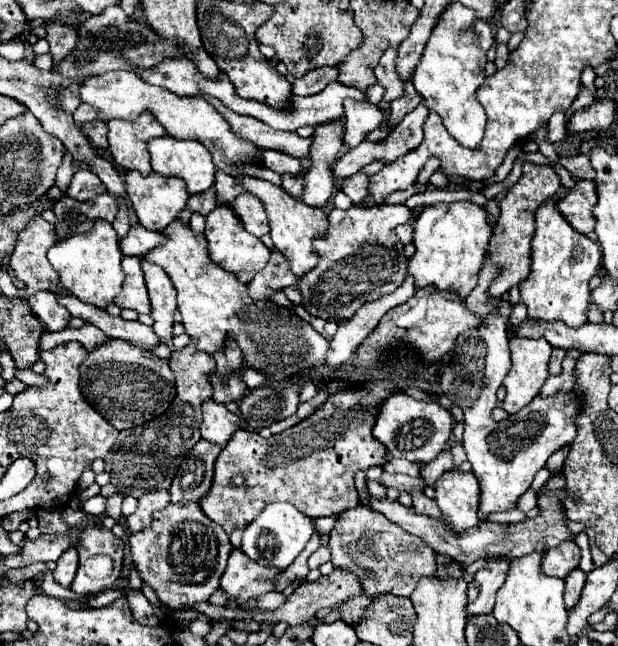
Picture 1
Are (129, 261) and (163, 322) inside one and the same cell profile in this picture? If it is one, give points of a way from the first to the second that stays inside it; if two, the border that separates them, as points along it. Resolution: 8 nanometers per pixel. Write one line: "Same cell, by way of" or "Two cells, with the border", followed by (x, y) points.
Two cells, with the border (139, 257), (142, 272), (144, 273), (145, 283), (148, 289), (148, 294), (150, 297), (150, 302), (152, 305), (152, 313), (150, 315)

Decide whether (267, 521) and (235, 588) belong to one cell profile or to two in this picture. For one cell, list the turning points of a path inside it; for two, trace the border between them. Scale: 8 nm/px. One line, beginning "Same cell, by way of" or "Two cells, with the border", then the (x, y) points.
Two cells, with the border (240, 550), (254, 562), (281, 571)

